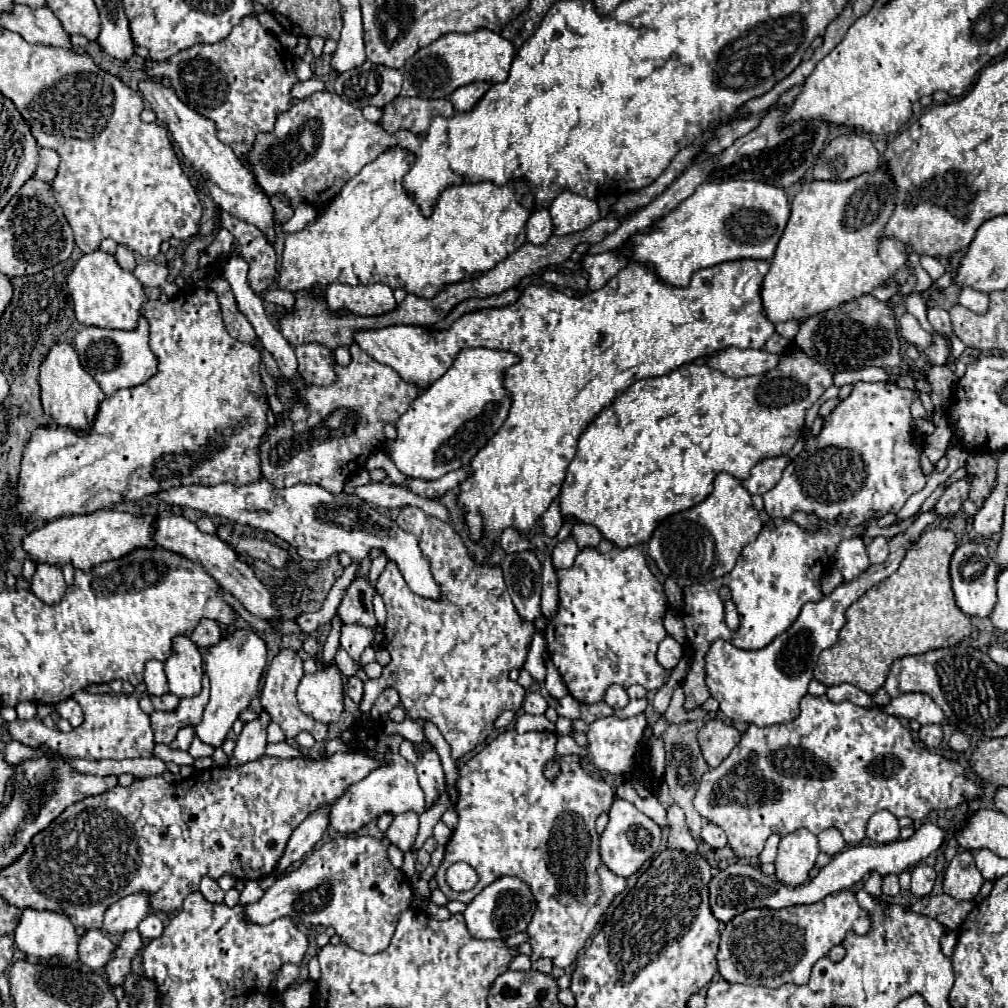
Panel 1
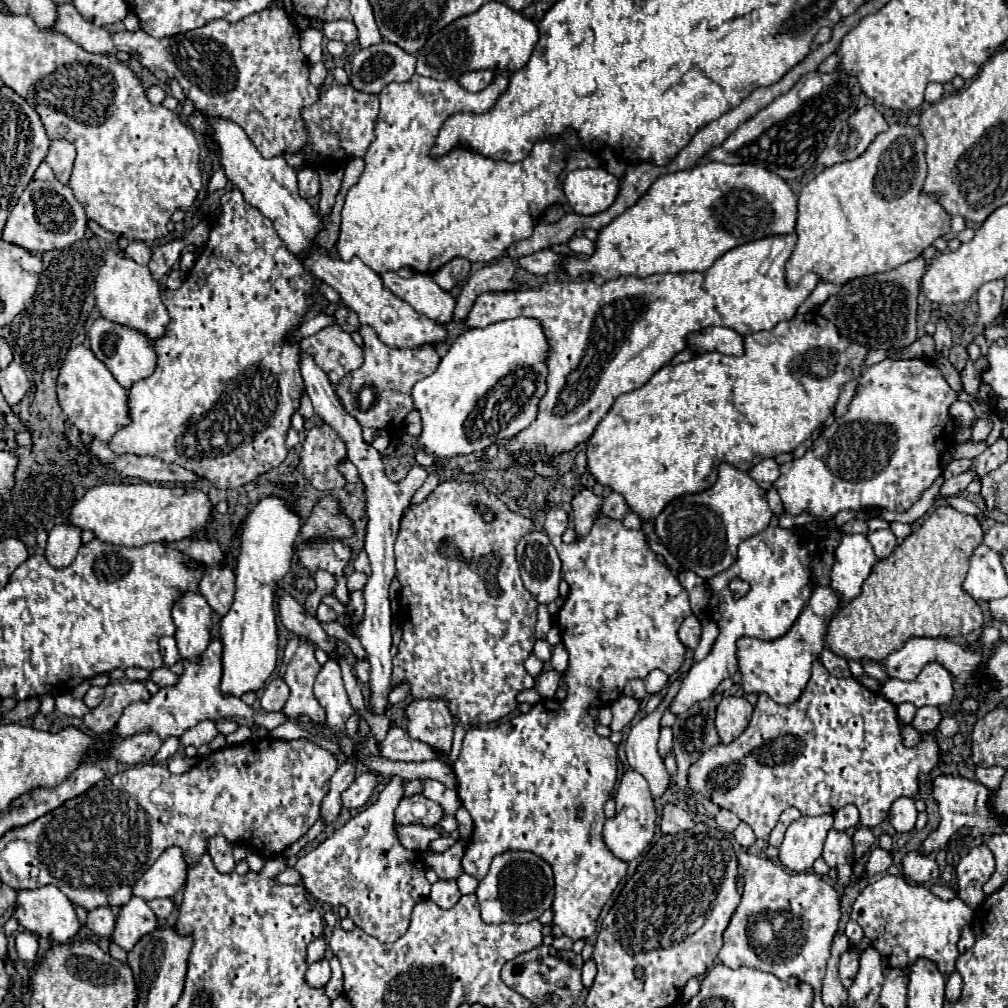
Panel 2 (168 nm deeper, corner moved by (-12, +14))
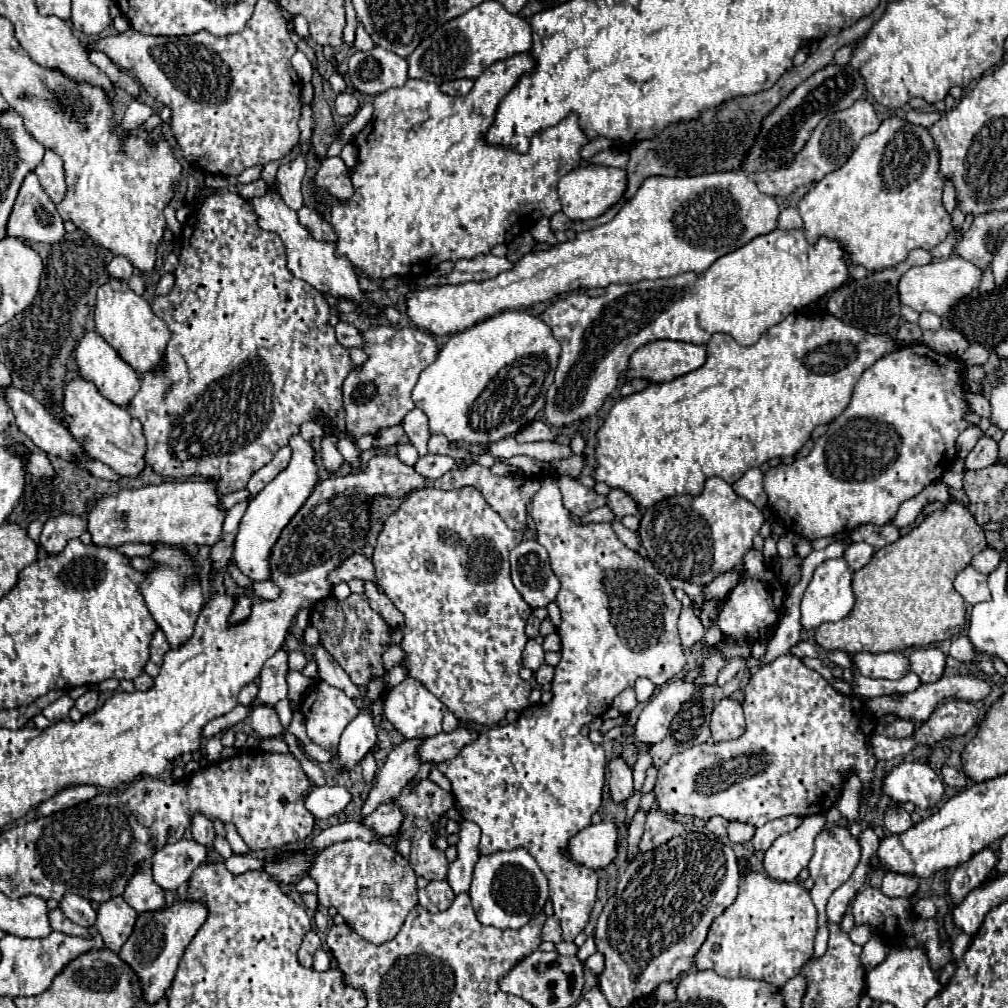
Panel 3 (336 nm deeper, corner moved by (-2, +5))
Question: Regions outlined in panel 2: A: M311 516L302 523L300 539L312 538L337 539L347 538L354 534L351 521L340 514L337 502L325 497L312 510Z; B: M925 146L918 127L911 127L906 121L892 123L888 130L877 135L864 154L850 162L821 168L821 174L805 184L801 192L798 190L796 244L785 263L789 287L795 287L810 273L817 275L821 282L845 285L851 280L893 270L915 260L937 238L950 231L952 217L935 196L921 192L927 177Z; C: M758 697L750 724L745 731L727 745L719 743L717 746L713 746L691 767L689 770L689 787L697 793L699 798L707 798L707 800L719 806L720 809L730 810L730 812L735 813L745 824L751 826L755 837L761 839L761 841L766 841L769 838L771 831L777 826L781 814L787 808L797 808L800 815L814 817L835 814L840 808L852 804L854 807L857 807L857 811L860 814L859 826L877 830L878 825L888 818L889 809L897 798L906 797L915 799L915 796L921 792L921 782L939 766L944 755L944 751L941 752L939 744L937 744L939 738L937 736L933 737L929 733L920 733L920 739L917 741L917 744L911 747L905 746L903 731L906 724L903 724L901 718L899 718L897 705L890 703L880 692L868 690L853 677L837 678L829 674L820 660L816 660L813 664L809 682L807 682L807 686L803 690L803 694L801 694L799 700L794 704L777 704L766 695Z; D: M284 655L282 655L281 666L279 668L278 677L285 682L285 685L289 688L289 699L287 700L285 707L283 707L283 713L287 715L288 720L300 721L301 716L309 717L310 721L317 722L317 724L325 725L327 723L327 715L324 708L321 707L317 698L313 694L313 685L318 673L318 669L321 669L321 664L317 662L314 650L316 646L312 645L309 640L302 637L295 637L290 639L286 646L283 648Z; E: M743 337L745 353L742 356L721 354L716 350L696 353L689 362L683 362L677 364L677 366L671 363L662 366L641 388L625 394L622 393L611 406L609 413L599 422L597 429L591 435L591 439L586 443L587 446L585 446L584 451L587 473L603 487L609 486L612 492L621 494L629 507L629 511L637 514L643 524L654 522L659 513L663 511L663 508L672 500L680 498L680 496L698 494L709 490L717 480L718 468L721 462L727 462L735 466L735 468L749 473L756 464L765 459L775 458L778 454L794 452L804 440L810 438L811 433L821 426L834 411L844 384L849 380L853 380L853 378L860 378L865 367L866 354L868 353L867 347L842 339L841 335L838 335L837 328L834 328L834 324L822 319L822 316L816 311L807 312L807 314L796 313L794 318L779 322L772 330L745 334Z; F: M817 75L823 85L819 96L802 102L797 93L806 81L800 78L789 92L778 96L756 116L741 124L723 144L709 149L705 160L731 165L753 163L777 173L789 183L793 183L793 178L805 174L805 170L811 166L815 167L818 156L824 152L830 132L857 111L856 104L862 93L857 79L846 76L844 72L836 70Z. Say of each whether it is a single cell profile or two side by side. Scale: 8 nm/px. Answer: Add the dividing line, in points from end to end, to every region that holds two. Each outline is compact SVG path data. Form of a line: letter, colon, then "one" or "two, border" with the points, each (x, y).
A: one
B: one
C: one
D: one
E: one
F: one

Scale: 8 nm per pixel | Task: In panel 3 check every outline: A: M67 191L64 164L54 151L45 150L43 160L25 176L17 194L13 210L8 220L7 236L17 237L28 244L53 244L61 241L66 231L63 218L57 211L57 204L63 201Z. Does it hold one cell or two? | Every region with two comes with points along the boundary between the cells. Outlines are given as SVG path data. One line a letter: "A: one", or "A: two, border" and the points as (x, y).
A: two, border (33, 171), (44, 192), (56, 205)

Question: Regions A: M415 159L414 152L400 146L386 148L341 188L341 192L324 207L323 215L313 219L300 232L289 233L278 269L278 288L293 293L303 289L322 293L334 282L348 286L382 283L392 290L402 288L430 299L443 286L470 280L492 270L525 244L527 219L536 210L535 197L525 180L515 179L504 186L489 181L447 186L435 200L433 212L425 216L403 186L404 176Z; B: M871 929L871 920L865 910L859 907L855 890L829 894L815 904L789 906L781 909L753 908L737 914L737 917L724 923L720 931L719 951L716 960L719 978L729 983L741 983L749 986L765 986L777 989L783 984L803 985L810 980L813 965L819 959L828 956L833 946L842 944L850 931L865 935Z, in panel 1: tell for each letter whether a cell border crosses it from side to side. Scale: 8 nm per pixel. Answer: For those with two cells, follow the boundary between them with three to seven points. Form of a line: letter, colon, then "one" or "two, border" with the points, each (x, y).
A: one
B: one

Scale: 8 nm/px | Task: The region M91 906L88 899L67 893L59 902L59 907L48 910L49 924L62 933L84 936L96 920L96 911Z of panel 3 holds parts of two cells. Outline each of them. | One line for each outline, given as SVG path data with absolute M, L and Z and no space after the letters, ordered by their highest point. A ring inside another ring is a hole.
M67 893L59 902L63 914L73 923L81 925L85 930L94 925L96 920L96 911L91 906L88 899L75 895L75 893Z
M60 907L48 910L48 920L53 929L62 933L74 934L75 936L84 936L86 934L86 930L81 925L77 925L68 919Z

